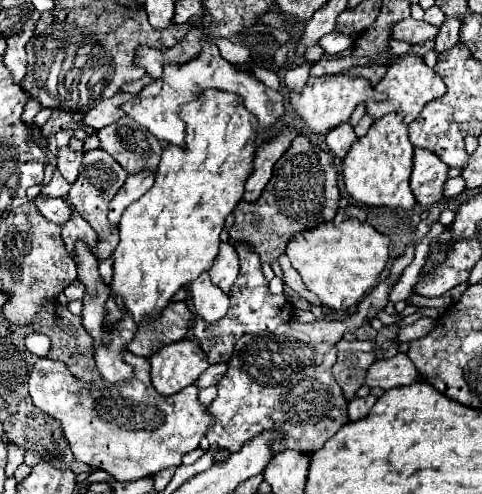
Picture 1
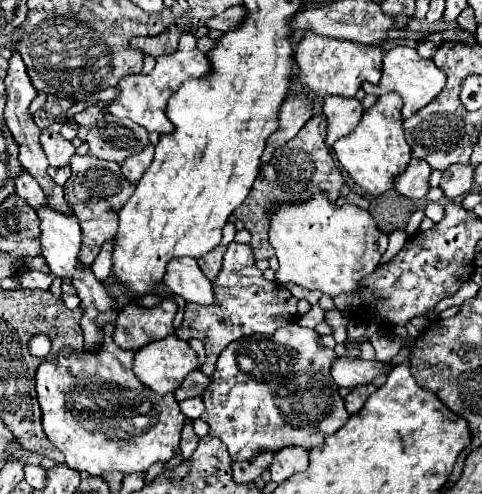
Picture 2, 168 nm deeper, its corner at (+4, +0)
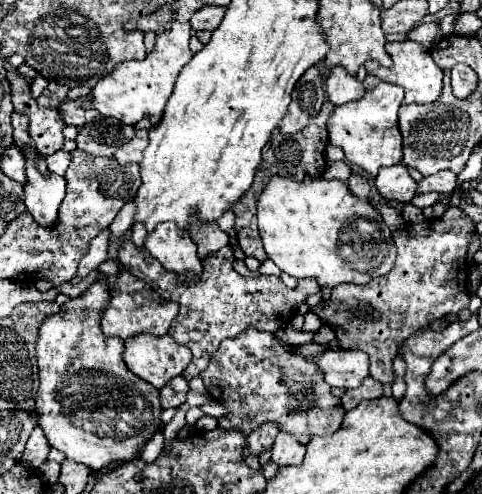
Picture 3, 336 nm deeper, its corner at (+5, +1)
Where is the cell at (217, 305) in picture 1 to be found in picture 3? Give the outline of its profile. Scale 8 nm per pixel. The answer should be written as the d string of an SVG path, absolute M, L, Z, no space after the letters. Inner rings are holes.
M170 222L158 224L158 228L146 236L144 246L166 270L174 274L184 274L186 270L196 274L202 272L194 240L190 236L182 236L182 232L178 232Z

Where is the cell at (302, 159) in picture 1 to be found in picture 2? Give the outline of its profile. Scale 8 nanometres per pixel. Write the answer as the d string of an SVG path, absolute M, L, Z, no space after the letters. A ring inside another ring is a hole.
M315 115L311 117L303 129L291 139L287 141L283 147L279 147L279 151L275 151L273 159L261 169L259 177L253 183L251 193L247 195L247 201L243 201L243 205L239 205L239 209L235 209L235 217L239 221L243 221L245 229L249 229L251 233L251 249L253 255L257 259L271 259L275 255L275 251L271 249L271 243L267 241L267 229L269 229L269 213L275 205L281 203L305 203L311 197L315 197L317 193L327 193L329 201L337 201L339 197L339 189L343 185L343 175L337 169L327 145L325 145L325 133L327 133L327 121L323 115Z

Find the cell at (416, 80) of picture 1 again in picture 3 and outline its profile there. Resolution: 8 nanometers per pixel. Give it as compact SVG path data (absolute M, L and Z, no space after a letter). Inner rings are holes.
M404 40L404 42L390 42L386 44L386 52L392 58L392 66L390 68L378 68L378 64L364 64L368 74L378 76L384 82L390 84L398 84L406 90L404 96L404 104L428 104L438 100L440 90L442 90L442 70L434 64L430 52L424 50L424 46L420 46L418 42L412 40Z

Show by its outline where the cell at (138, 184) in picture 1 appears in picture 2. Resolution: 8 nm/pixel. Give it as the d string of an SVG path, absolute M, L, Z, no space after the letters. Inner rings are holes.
M149 145L149 147L143 149L141 153L129 157L129 159L121 165L121 169L123 169L123 173L125 173L125 179L129 179L131 185L137 185L139 179L143 177L143 173L147 171L147 167L151 165L151 159L153 159L153 145Z

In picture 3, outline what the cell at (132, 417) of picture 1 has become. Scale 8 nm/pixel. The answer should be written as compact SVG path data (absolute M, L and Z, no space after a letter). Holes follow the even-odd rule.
M104 278L96 280L82 296L68 300L60 306L60 312L48 316L38 330L36 358L40 368L40 388L38 388L38 414L40 426L56 450L64 452L68 460L82 462L92 470L100 470L114 460L134 460L138 450L152 438L158 430L162 406L158 400L158 390L152 388L142 378L134 376L124 360L124 340L108 338L100 330L100 312L108 300L108 284Z

